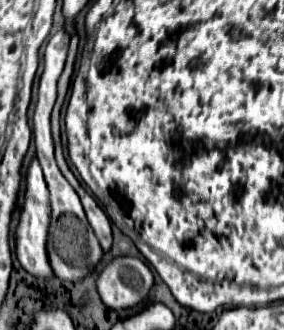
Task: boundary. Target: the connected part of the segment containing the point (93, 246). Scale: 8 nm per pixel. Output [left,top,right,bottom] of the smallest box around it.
[32,29,102,281]

